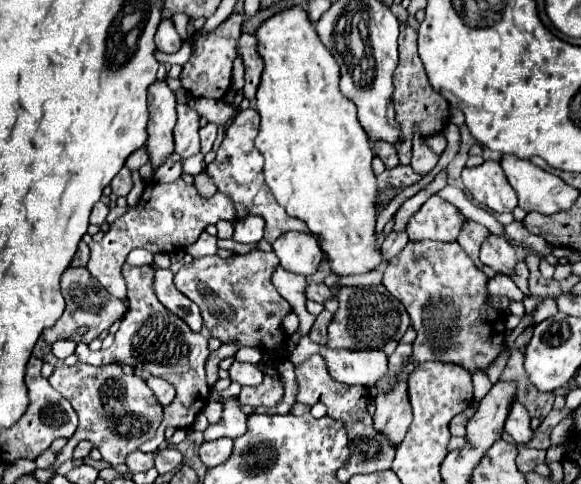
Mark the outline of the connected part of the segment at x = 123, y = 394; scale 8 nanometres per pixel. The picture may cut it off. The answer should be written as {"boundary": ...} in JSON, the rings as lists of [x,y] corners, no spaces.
{"boundary":[[[91,364],[61,366],[55,368],[49,382],[63,398],[71,402],[79,416],[79,426],[75,434],[69,438],[69,444],[57,456],[55,468],[71,458],[73,448],[79,440],[93,442],[99,448],[103,460],[107,460],[111,466],[123,464],[131,452],[139,450],[143,442],[155,436],[159,422],[163,418],[163,406],[153,396],[145,380],[135,374],[133,376],[123,374],[117,364],[101,368],[95,368]]]}

